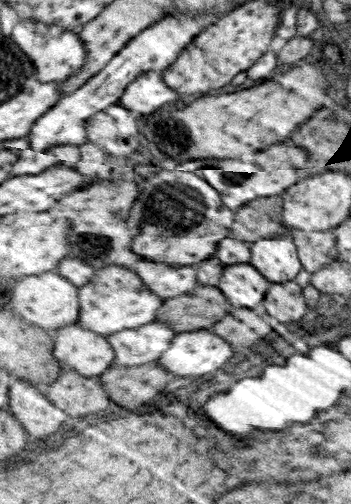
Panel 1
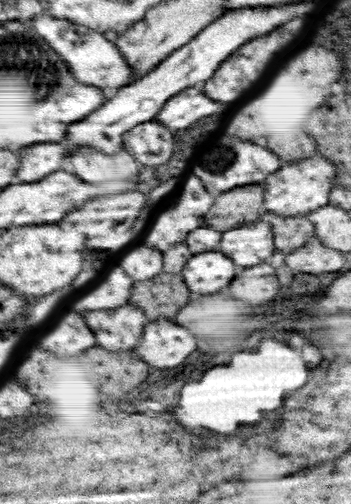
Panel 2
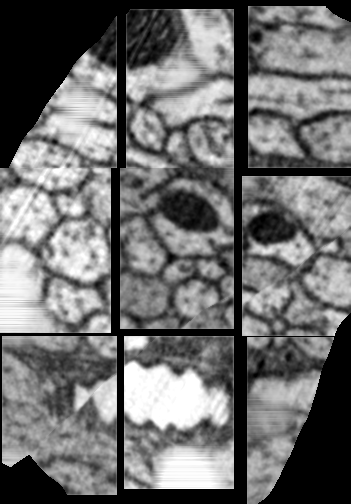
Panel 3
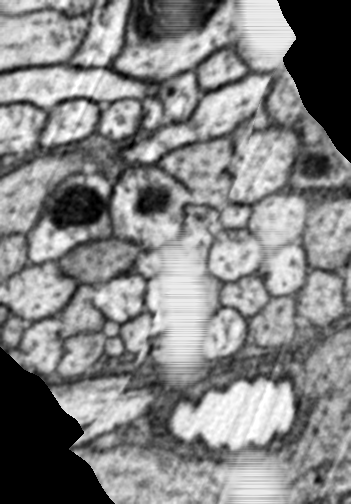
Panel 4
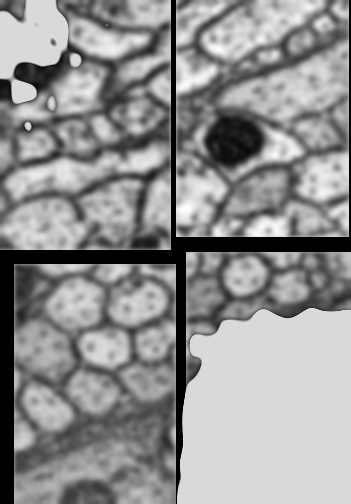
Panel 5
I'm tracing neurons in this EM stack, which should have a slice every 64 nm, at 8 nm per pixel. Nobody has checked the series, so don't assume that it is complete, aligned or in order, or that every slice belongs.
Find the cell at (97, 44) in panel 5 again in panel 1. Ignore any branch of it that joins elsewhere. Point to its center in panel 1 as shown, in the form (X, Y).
(58, 54)

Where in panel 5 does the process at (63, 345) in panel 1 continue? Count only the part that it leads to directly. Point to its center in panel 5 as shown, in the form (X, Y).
(109, 348)

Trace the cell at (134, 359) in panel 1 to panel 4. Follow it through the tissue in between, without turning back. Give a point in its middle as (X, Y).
(247, 297)

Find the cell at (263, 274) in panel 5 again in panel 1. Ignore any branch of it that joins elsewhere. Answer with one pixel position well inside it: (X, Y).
(243, 285)

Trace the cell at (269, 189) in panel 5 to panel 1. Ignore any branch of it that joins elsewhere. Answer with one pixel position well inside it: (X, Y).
(264, 217)

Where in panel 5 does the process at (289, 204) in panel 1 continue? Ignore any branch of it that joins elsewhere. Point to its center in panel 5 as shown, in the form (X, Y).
(324, 179)

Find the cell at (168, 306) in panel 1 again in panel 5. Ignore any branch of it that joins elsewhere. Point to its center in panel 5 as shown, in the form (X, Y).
(201, 299)

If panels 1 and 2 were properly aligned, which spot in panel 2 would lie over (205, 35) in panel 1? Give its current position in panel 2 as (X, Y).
(245, 46)

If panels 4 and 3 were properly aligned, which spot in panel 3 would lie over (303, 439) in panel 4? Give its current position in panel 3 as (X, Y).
(71, 429)

